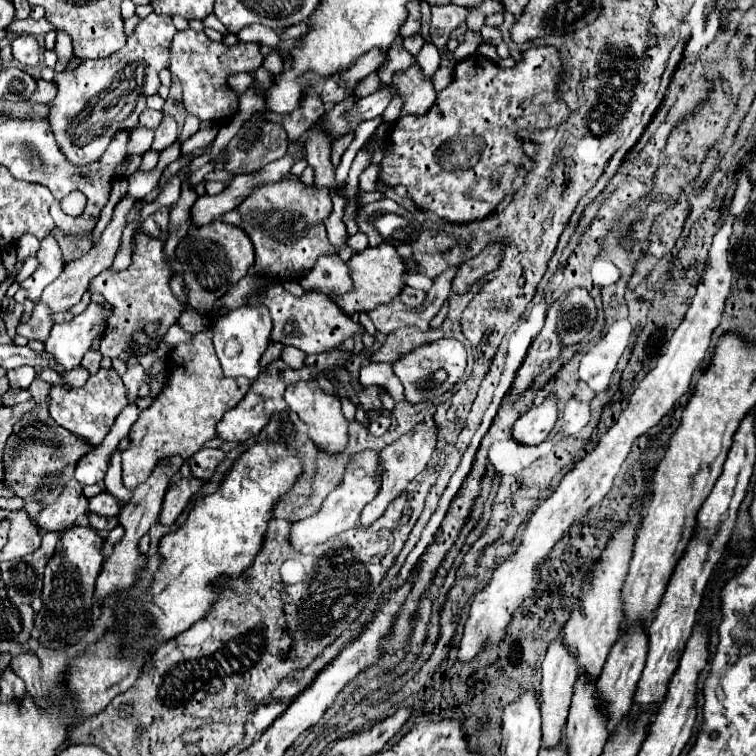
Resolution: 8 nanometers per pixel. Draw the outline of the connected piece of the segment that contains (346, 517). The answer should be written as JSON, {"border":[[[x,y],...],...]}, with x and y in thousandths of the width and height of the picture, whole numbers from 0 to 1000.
{"border":[[[479,597],[476,602],[468,602],[466,612],[463,612],[460,620],[458,620],[458,628],[455,628],[450,644],[447,644],[444,649],[439,649],[439,652],[429,660],[423,676],[421,676],[418,681],[413,681],[413,684],[405,684],[405,687],[399,687],[399,689],[386,692],[386,697],[384,697],[384,710],[381,710],[386,726],[394,729],[394,731],[399,731],[405,721],[431,718],[434,713],[442,713],[444,708],[450,708],[450,705],[455,705],[455,702],[471,697],[471,692],[474,692],[474,687],[476,687],[479,671],[481,671],[484,665],[489,665],[489,663],[495,660],[497,649],[500,649],[500,639],[497,639],[497,628],[500,628],[500,626],[503,626],[500,599],[495,599],[495,597]]]}

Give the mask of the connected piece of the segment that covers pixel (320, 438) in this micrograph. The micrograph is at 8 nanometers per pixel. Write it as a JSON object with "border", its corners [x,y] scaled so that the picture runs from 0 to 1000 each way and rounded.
{"border":[[[410,504],[410,507],[384,509],[376,520],[376,528],[378,528],[381,538],[389,546],[394,546],[394,552],[407,562],[410,583],[415,589],[421,589],[429,602],[444,604],[444,599],[452,599],[452,594],[460,586],[460,557],[455,554],[452,541],[450,541],[450,530],[444,525],[429,520],[418,504]]]}

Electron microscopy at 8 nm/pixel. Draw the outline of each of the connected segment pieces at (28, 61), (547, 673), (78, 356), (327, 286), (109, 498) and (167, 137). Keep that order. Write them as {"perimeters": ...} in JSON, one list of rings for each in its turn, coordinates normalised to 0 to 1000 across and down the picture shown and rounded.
{"perimeters":[[[[24,46],[16,54],[16,70],[19,70],[19,78],[26,81],[29,86],[48,86],[53,78],[50,54],[42,46]]],[[[733,845],[717,874],[717,903],[714,903],[714,943],[717,943],[717,988],[735,988],[743,980],[746,956],[751,951],[751,935],[757,927],[759,903],[765,898],[765,885],[754,861],[743,853],[743,845]]],[[[119,398],[119,403],[103,419],[69,433],[61,451],[61,464],[69,467],[71,475],[87,488],[106,483],[119,456],[138,443],[143,433],[143,417],[148,417],[146,401],[130,403]]],[[[447,337],[423,340],[418,356],[394,374],[402,385],[429,385],[429,390],[434,390],[439,398],[444,398],[444,390],[458,390],[466,382],[460,353]]],[[[143,651],[119,659],[119,676],[135,684],[151,684],[160,675],[160,667]]],[[[217,152],[217,157],[214,157],[212,168],[206,171],[206,181],[204,181],[201,197],[209,197],[209,200],[214,200],[214,197],[225,194],[225,192],[228,192],[233,184],[235,184],[235,165],[233,165],[230,155],[225,155],[225,152]]]]}

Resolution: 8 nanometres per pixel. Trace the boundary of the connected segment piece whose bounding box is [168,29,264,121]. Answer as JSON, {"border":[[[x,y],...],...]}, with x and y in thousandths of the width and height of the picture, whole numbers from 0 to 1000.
{"border":[[[257,38],[235,41],[228,54],[228,75],[225,75],[225,97],[233,99],[241,110],[243,120],[243,142],[251,152],[265,160],[294,160],[302,149],[312,147],[315,131],[302,118],[299,102],[320,94],[339,94],[347,83],[344,60],[339,57],[315,57],[310,62],[299,62],[296,57],[283,57],[272,49],[272,44],[262,44]]]}

